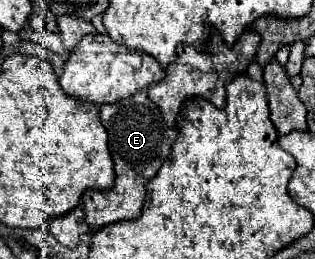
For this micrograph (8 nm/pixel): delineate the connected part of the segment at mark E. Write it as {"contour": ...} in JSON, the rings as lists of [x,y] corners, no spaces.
{"contour":[[[140,91],[116,105],[102,105],[100,119],[110,135],[110,153],[114,159],[116,183],[110,191],[86,191],[82,197],[84,219],[88,223],[88,233],[98,231],[98,227],[112,225],[116,221],[130,221],[142,215],[144,195],[148,181],[158,173],[162,163],[172,151],[172,143],[178,137],[178,131],[168,127],[160,117],[160,109],[148,101],[146,93]]]}

